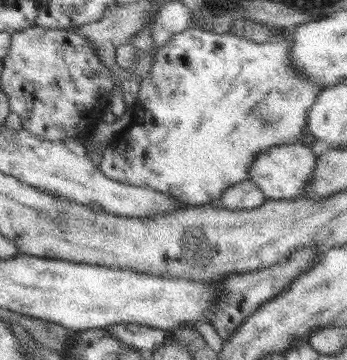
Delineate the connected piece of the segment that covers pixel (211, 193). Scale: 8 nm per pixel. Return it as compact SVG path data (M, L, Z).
M190 28L182 33L175 34L156 51L154 55L155 61L152 63L147 75L143 76L140 81L133 122L120 136L116 136L106 146L98 169L109 179L123 184L150 187L151 189L168 193L171 197L176 197L178 201L188 203L188 205L200 206L201 204L213 203L223 193L223 190L248 179L248 170L251 169L251 163L255 161L255 156L259 152L275 147L275 144L300 141L306 132L307 112L325 87L314 81L309 81L302 75L302 69L294 67L290 62L291 46L292 38L274 38L267 43L255 43L237 34L213 33L197 28Z

